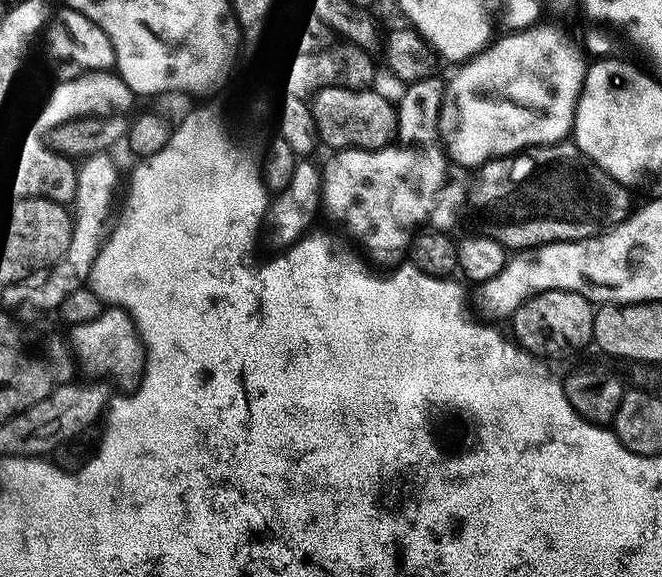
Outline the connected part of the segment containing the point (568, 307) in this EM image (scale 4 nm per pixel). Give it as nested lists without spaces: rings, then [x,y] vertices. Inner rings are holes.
[[[550,290],[532,296],[511,319],[511,335],[525,352],[537,358],[544,356],[572,356],[593,343],[592,331],[596,308],[592,301],[566,290]]]

